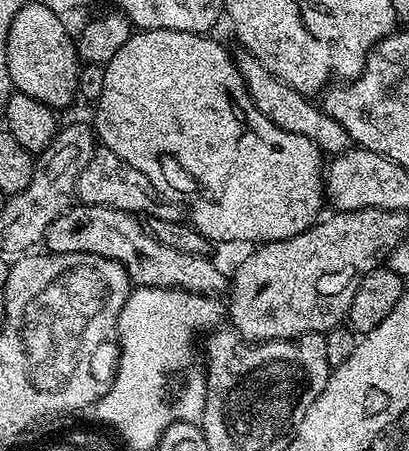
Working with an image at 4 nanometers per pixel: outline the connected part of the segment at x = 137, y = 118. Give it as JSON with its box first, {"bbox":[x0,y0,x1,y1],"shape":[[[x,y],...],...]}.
{"bbox":[94,29,326,245],"shape":[[[140,29],[132,34],[126,41],[126,45],[122,45],[122,49],[118,49],[118,53],[114,53],[114,57],[110,57],[110,61],[103,64],[106,82],[102,84],[102,97],[94,105],[94,111],[96,111],[94,134],[102,144],[103,150],[113,151],[122,161],[134,165],[134,169],[140,170],[141,173],[146,173],[155,191],[172,203],[177,203],[186,212],[187,222],[196,227],[198,233],[202,233],[213,244],[263,245],[300,235],[321,218],[320,210],[326,207],[325,156],[318,149],[318,145],[314,145],[314,141],[298,133],[278,129],[278,125],[274,125],[270,117],[266,117],[257,109],[246,89],[233,52],[231,50],[228,52],[218,40],[212,38],[208,35],[182,33],[170,29],[154,29],[153,31]]]}

